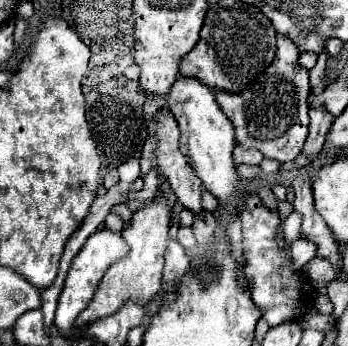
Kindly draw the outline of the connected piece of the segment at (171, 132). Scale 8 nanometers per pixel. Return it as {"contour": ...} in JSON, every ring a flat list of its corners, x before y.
{"contour":[[157,110,155,118,157,166,161,174,169,180,177,200,191,212,201,212,201,180,189,166,187,158,179,150,179,128,169,110]]}

